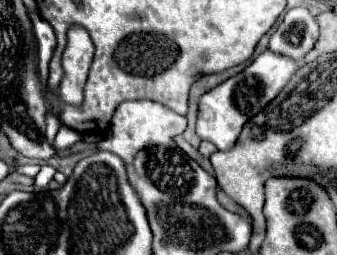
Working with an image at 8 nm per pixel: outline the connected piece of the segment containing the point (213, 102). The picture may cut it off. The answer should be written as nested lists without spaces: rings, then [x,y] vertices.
[[[273,51],[261,53],[247,69],[217,85],[215,89],[205,93],[205,109],[203,109],[203,131],[205,141],[211,141],[219,151],[227,151],[235,145],[243,125],[255,117],[277,93],[287,85],[291,75],[301,67],[301,63],[291,61],[289,57],[277,55]]]

